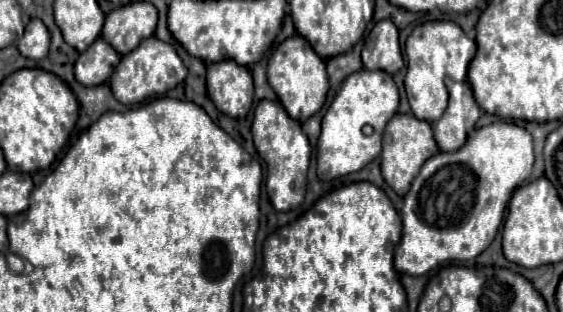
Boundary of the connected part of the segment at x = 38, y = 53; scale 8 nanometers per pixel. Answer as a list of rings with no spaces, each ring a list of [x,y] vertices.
[[[31,19],[29,25],[25,27],[25,35],[21,37],[21,47],[23,47],[23,57],[29,59],[43,59],[49,53],[49,31],[43,25],[41,19]]]

